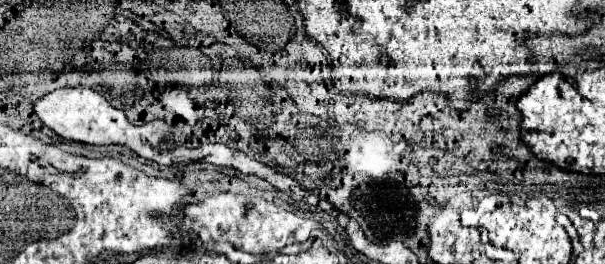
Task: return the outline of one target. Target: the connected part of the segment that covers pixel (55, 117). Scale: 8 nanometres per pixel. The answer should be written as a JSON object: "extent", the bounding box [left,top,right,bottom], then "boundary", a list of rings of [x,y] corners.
{"extent":[34,87,180,165],"boundary":[[[88,87],[56,89],[40,97],[38,103],[34,105],[34,111],[44,125],[48,125],[58,137],[66,141],[78,141],[78,143],[90,143],[90,145],[124,145],[136,155],[162,165],[180,163],[180,153],[176,155],[174,151],[162,151],[160,147],[162,139],[166,139],[166,133],[168,133],[168,125],[164,121],[152,121],[136,127],[126,119],[124,111],[108,105],[108,101],[100,93]]]}

